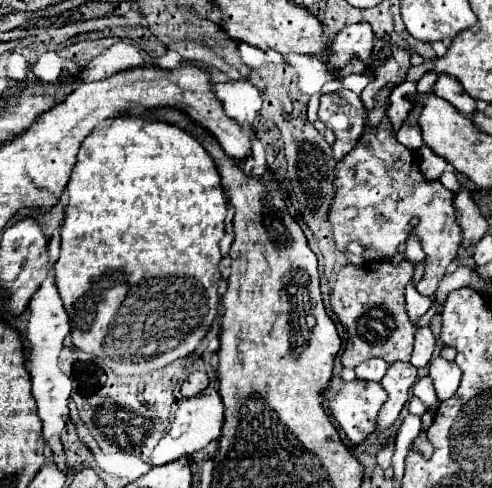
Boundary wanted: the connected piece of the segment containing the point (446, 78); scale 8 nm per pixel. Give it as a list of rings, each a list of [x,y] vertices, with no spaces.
[[[440,73],[434,83],[434,93],[452,103],[460,113],[474,113],[476,101],[462,89],[460,81],[448,73]]]

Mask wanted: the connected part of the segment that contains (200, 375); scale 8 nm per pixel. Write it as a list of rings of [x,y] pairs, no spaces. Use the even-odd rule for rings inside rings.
[[[194,371],[184,383],[182,383],[182,395],[184,397],[194,397],[202,393],[208,387],[208,375],[204,371]]]

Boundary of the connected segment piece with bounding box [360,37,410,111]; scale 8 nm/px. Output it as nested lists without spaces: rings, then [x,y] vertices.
[[[388,37],[376,41],[370,55],[372,81],[360,95],[364,109],[372,111],[376,107],[376,95],[380,93],[380,89],[388,83],[402,83],[406,79],[408,69],[410,69],[410,55],[404,49],[400,49]]]

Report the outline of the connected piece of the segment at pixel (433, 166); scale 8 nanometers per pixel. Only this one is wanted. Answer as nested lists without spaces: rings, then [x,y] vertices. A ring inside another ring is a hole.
[[[422,145],[418,149],[418,163],[420,163],[420,171],[426,179],[438,179],[446,167],[446,161],[442,157],[438,157],[436,153],[432,153],[428,145]]]

